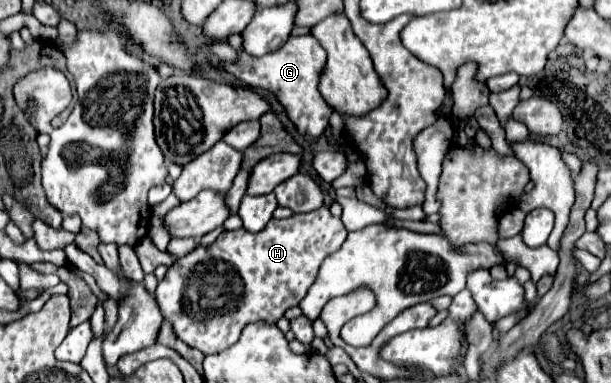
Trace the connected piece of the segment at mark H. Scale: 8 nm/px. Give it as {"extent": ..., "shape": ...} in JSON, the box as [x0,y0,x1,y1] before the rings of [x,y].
{"extent":[155,207,345,355],"shape":[[[327,207],[315,209],[311,213],[291,215],[283,221],[271,219],[259,233],[249,233],[245,229],[223,231],[213,245],[199,247],[169,267],[165,279],[157,285],[155,301],[163,319],[173,325],[177,339],[185,341],[193,349],[203,351],[205,355],[219,353],[237,343],[245,325],[255,321],[275,325],[289,307],[299,305],[317,279],[317,271],[323,259],[335,253],[343,245],[345,237],[345,225],[339,217],[333,217]]]}

